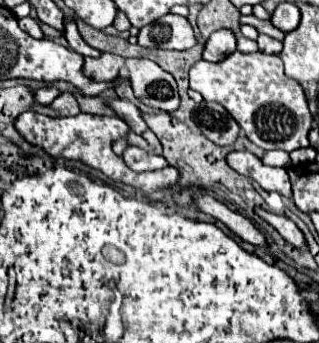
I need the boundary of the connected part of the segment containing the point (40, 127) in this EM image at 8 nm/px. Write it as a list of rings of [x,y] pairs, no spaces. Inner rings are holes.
[[[24,112],[20,114],[20,118],[16,118],[16,130],[32,144],[44,148],[50,156],[54,158],[70,158],[70,160],[80,160],[96,170],[102,170],[106,176],[110,176],[112,180],[124,182],[134,186],[136,190],[142,190],[146,194],[152,194],[156,190],[164,190],[172,184],[178,182],[178,170],[174,168],[164,168],[158,172],[148,172],[148,174],[138,174],[132,172],[122,156],[116,156],[112,152],[112,142],[118,138],[124,138],[128,132],[126,122],[122,122],[120,118],[112,118],[112,116],[92,116],[92,114],[78,114],[74,118],[48,118],[44,114],[36,114],[36,112]]]

